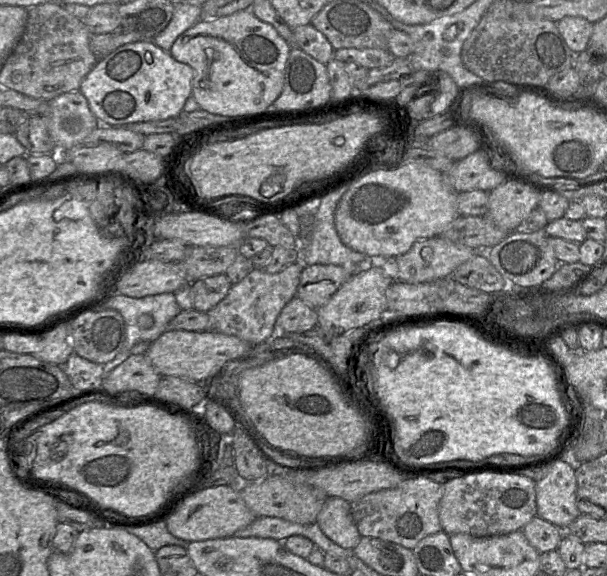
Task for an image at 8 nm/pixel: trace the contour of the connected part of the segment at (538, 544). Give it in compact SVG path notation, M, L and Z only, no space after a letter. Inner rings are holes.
M534 516L522 529L529 544L539 553L558 548L563 531L552 523Z

